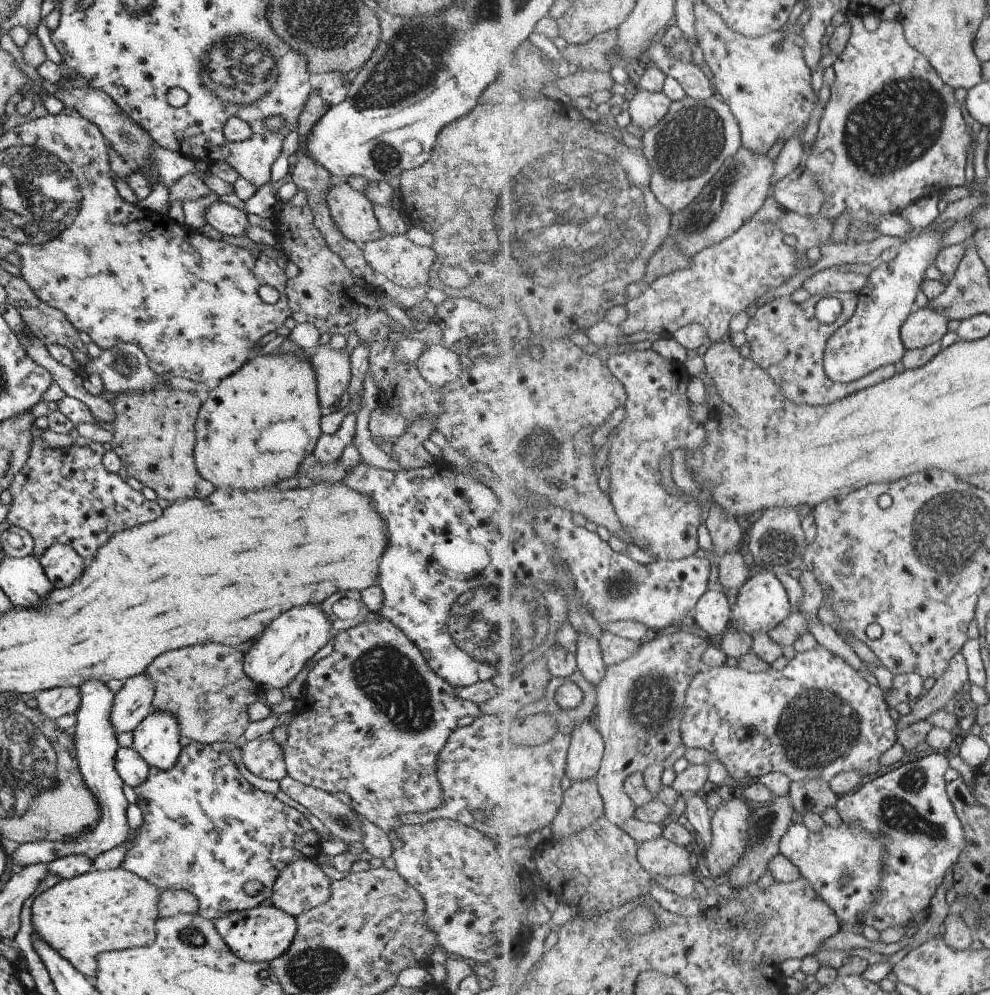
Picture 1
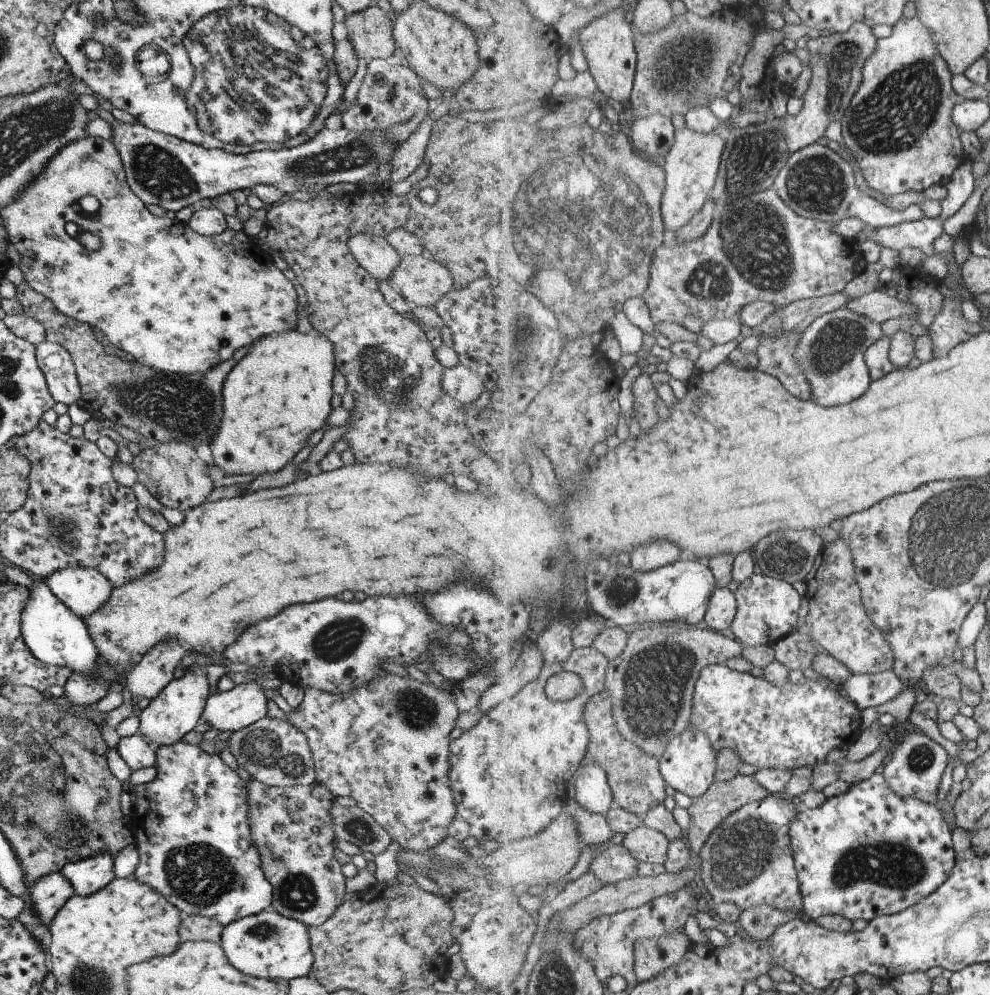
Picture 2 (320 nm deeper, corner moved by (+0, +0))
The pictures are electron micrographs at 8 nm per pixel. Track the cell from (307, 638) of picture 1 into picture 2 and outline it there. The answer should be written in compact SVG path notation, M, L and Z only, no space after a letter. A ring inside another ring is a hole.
M256 680L242 685L234 685L227 691L219 690L215 693L209 693L200 714L200 728L219 730L219 732L224 730L234 732L249 726L265 716L267 708L265 701L270 696L270 693L263 690Z

